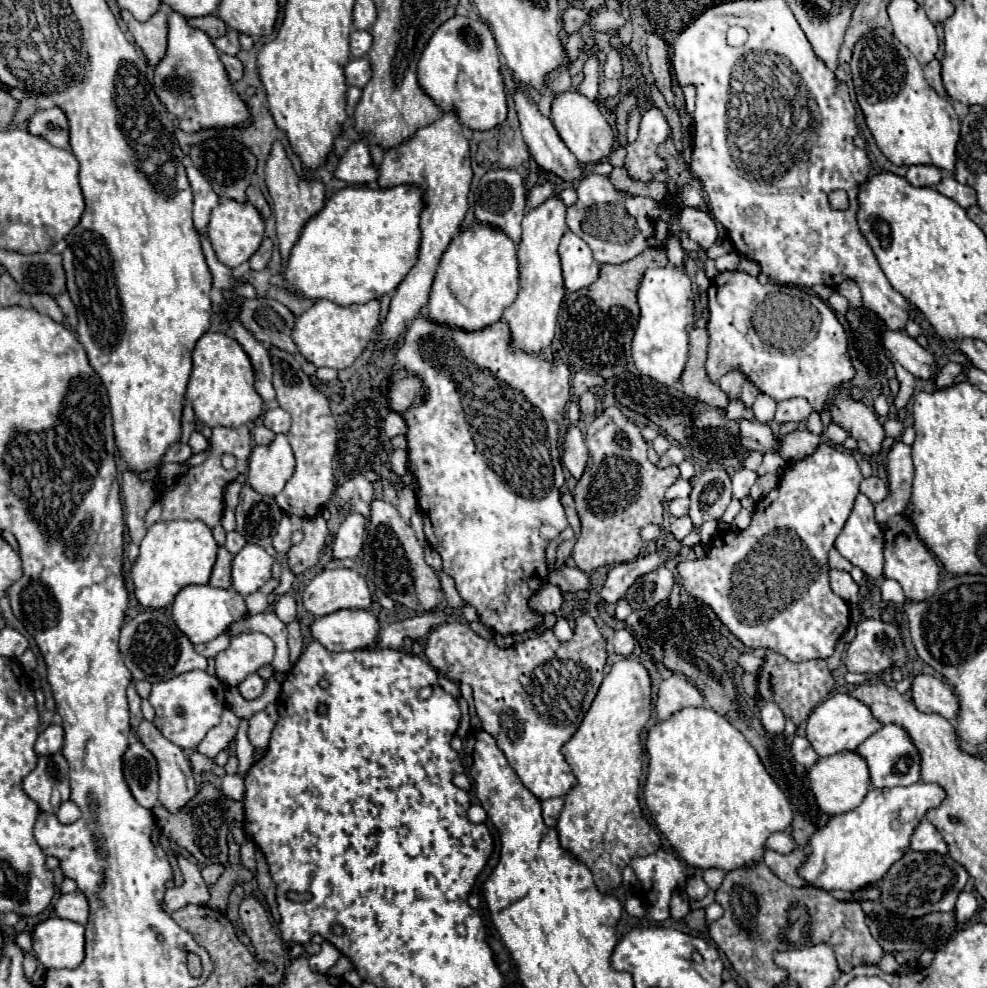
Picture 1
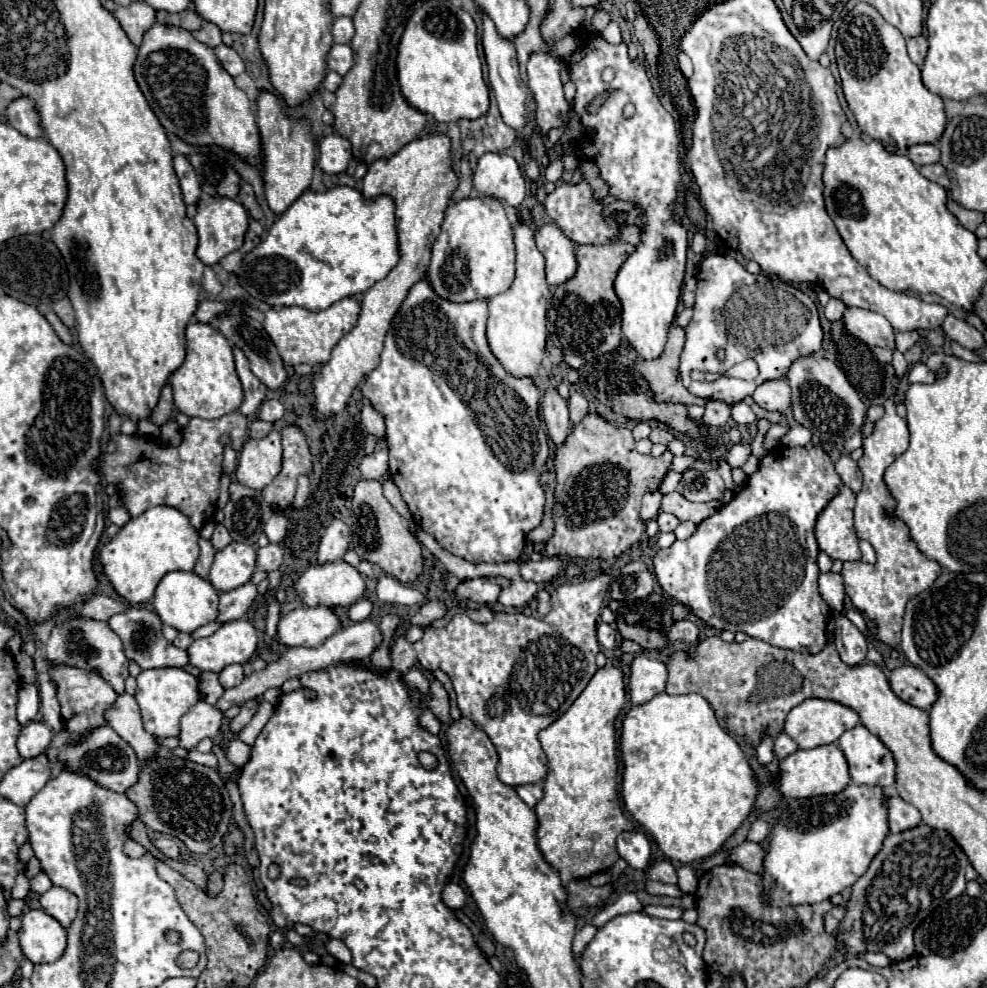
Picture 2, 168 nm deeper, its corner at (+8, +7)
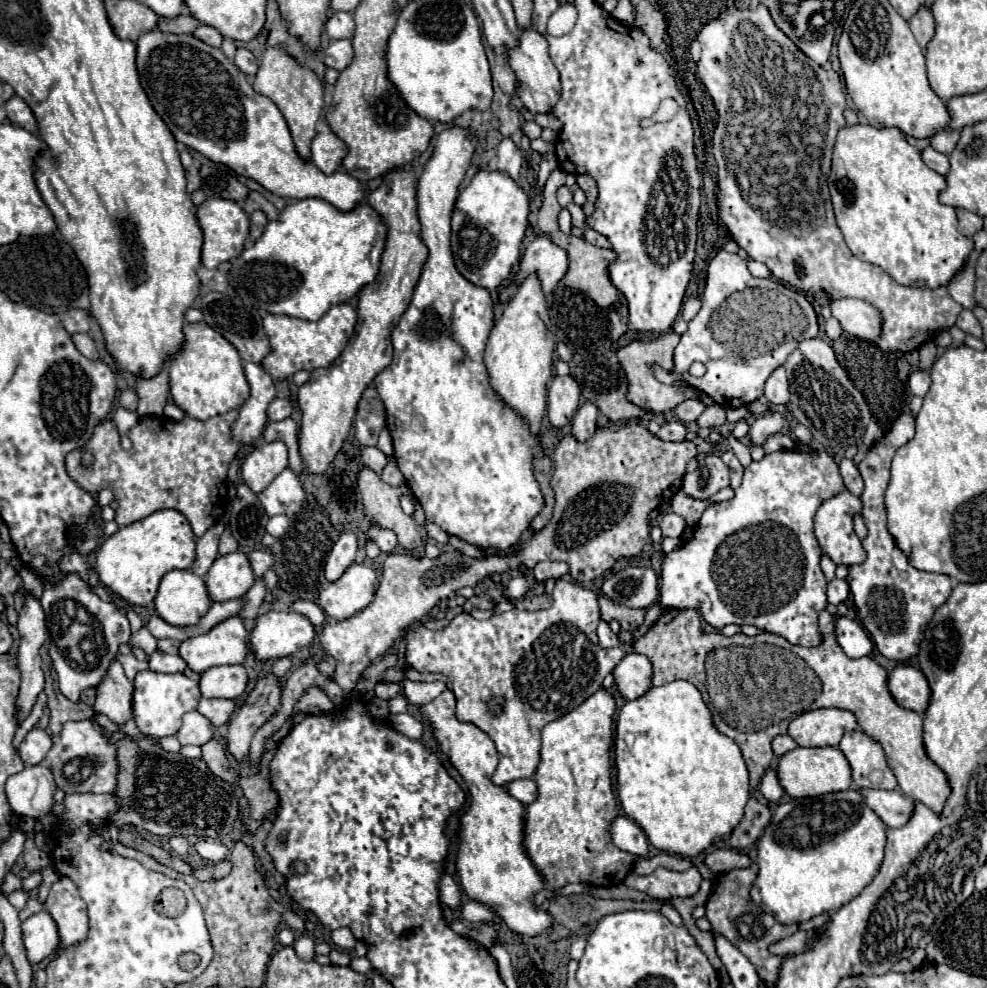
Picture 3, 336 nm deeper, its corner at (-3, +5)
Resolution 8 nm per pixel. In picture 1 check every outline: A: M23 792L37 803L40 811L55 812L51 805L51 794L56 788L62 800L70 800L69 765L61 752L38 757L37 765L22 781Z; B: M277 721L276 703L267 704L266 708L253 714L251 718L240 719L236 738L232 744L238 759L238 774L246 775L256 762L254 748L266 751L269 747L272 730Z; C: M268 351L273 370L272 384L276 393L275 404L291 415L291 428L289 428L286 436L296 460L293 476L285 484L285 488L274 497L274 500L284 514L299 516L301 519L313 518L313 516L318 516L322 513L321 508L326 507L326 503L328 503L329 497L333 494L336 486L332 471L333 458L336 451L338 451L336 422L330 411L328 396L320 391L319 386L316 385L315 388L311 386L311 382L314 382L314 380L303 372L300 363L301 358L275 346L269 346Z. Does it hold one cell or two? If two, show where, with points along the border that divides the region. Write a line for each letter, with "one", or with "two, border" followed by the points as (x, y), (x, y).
A: one
B: two, border (248, 719), (247, 738), (254, 747)
C: one

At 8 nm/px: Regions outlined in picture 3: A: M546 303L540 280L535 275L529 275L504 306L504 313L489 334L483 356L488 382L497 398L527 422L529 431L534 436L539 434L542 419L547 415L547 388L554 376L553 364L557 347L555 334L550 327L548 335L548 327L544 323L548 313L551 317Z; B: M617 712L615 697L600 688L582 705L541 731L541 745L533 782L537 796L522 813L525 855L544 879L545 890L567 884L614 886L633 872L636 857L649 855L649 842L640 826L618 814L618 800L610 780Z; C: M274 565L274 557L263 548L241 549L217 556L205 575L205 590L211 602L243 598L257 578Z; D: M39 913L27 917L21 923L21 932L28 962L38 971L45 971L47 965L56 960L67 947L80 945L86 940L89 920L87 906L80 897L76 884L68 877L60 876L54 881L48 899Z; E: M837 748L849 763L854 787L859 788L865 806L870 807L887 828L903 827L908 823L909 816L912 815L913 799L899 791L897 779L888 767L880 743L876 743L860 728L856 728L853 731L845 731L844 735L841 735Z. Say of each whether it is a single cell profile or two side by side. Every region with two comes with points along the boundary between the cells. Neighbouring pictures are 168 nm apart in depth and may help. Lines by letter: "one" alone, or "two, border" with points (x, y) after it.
A: one
B: two, border (619, 814), (608, 824), (608, 834), (619, 848), (634, 855)
C: two, border (246, 551), (248, 564), (256, 578)
D: two, border (43, 909), (49, 914), (55, 924), (58, 944), (36, 967)
E: two, border (859, 788), (878, 788), (897, 788)

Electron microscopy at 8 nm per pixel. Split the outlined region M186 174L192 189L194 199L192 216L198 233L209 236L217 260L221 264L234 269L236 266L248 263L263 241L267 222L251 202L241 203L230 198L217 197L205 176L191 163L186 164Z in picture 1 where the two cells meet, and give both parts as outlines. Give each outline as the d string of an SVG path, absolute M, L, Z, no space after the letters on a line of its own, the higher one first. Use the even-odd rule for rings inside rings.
M191 163L186 164L186 174L194 199L192 210L194 226L199 234L203 234L208 228L211 211L219 204L220 197L217 197L205 176Z
M230 198L220 199L219 204L211 211L206 233L211 240L217 260L221 264L234 269L236 266L248 263L251 256L257 252L265 235L267 222L259 215L257 208L251 202L236 202Z

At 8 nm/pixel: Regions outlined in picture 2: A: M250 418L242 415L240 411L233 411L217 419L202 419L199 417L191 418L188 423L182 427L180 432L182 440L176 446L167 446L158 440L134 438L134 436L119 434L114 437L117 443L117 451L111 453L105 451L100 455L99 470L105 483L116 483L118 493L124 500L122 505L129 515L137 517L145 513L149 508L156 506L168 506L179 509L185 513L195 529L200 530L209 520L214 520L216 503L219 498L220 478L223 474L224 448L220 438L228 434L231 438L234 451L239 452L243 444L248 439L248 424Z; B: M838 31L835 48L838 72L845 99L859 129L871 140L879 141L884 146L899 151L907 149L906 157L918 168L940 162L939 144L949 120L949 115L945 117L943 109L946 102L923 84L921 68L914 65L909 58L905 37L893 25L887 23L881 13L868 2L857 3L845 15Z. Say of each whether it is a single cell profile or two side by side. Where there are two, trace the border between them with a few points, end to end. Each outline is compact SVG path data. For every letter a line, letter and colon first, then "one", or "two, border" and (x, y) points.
A: one
B: two, border (938, 145), (936, 143), (921, 143), (913, 144), (906, 148)

